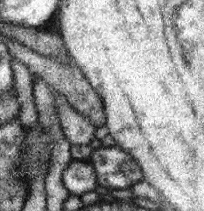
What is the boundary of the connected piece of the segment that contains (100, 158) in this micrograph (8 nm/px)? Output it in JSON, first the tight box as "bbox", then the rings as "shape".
{"bbox":[87,147,143,190],"shape":[[[103,147],[93,150],[87,161],[94,168],[97,185],[108,190],[132,189],[143,181],[138,164],[120,147]]]}

